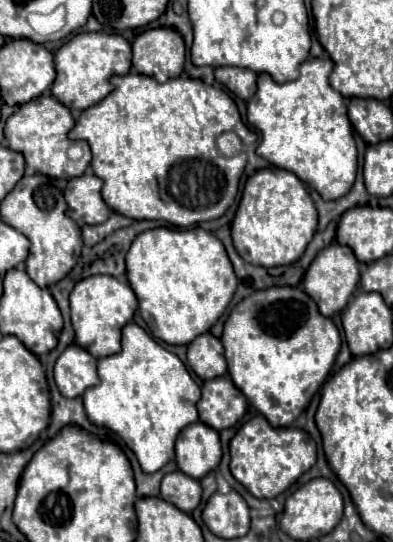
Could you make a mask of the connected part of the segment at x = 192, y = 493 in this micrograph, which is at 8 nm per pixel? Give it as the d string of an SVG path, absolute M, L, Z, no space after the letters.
M176 470L162 478L160 498L184 512L192 512L202 500L202 486L194 478L188 478L186 474L180 474L180 470Z

